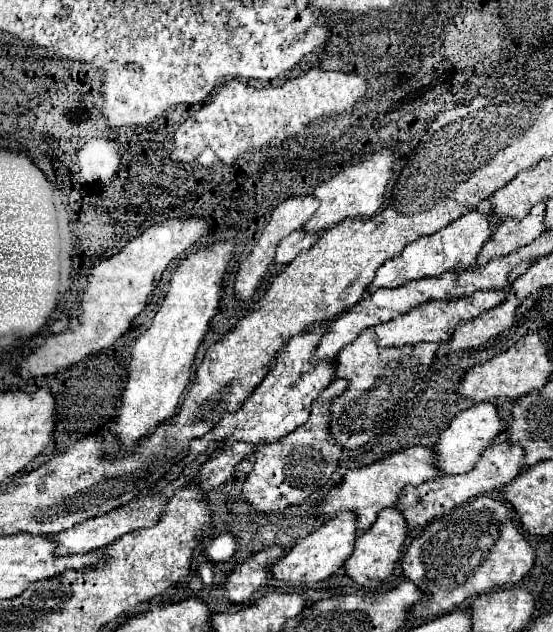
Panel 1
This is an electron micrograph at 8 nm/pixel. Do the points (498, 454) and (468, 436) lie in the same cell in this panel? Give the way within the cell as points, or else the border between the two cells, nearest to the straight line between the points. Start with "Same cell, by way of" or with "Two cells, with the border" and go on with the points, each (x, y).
Two cells, with the border (442, 474), (458, 475), (472, 471), (473, 467), (481, 460), (483, 453), (495, 444)

